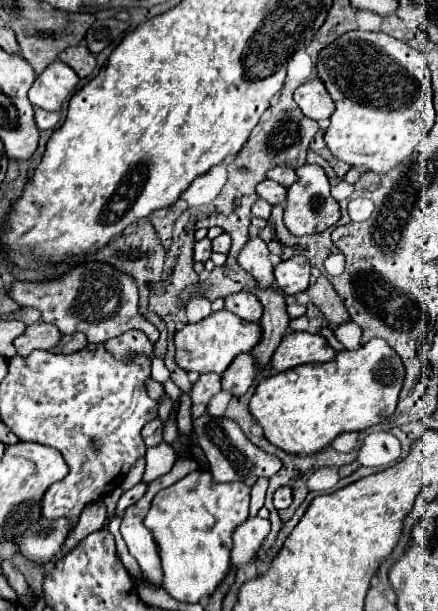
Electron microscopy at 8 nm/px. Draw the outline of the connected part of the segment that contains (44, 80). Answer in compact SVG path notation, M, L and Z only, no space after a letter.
M56 60L36 78L36 82L28 92L28 98L32 106L48 112L56 112L62 108L64 100L72 94L78 80L80 78L74 74L70 66Z

